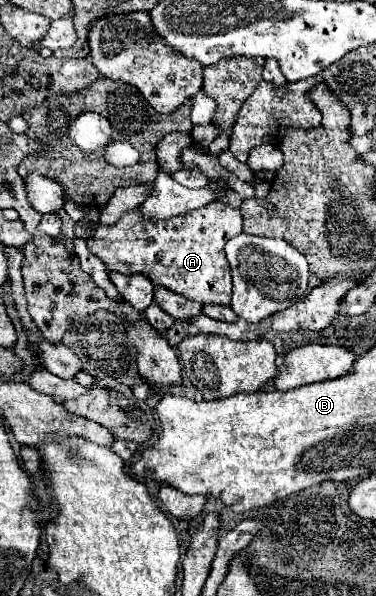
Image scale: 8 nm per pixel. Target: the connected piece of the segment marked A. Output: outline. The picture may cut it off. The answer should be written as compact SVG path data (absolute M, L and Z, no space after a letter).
M224 202L180 214L168 220L146 220L138 208L122 214L114 226L98 226L88 248L112 272L144 274L156 286L168 288L200 304L230 304L232 274L224 244L242 232L242 214Z

